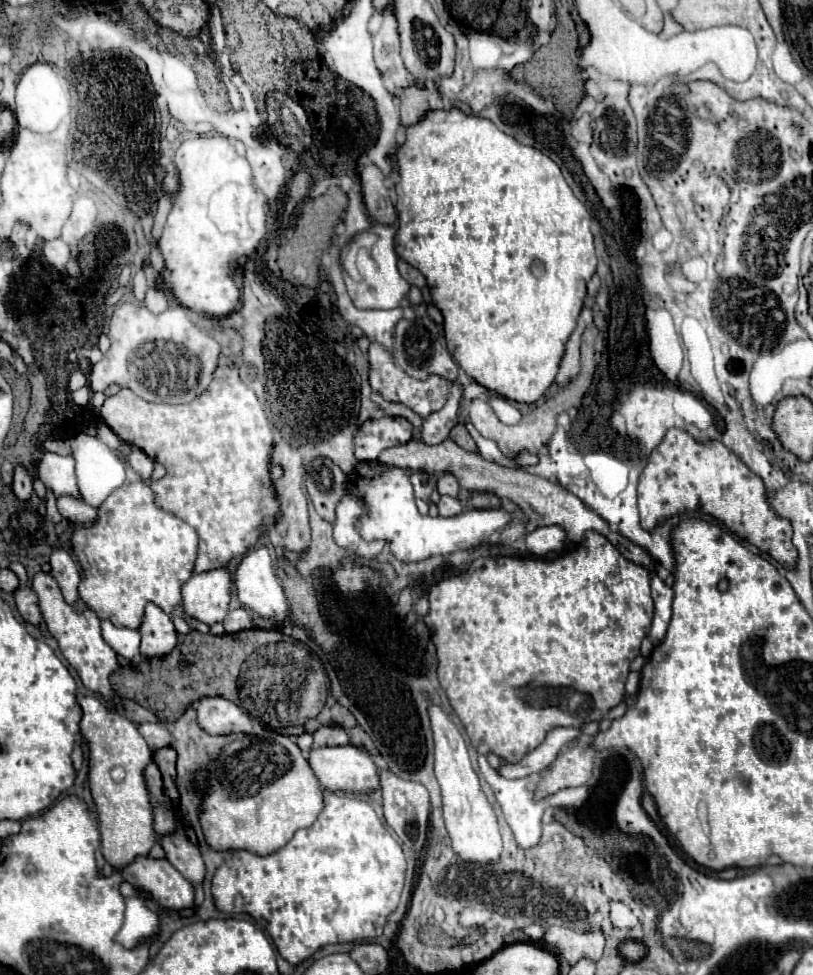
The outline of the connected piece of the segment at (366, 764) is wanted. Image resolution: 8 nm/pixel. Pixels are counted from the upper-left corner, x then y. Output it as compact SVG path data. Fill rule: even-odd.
M342 745L342 747L314 747L308 753L308 761L322 783L324 789L328 791L348 791L348 793L364 793L370 795L376 789L380 789L380 777L378 777L378 767L374 761L358 747L354 745Z

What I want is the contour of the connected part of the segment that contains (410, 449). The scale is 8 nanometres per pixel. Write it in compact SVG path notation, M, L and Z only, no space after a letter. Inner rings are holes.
M412 439L406 445L384 449L380 453L378 461L386 463L386 465L406 467L406 469L420 469L420 471L426 471L426 473L452 473L458 479L458 483L464 489L468 489L468 491L476 491L476 489L478 491L490 491L490 493L496 493L498 497L512 499L528 515L526 533L534 531L540 525L558 525L558 527L564 529L566 539L570 543L572 541L580 543L580 541L584 541L586 531L594 531L596 529L598 533L608 537L626 559L630 559L634 563L640 563L646 569L654 567L652 557L640 545L634 545L632 541L628 541L626 537L622 537L618 533L612 533L612 529L608 527L608 523L602 517L598 517L592 509L588 509L584 503L580 503L580 499L576 495L572 495L570 491L566 491L564 487L560 487L556 483L550 483L548 479L530 475L524 469L508 469L508 467L500 467L496 463L490 463L490 461L482 459L478 453L464 451L452 439L446 439L446 441L442 441L440 445L434 445L434 447L424 445L418 439Z

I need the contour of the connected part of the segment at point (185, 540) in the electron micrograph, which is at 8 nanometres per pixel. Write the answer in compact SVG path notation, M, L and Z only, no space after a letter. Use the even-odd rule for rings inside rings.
M142 481L128 483L116 489L108 501L102 503L98 521L82 529L78 527L72 537L72 549L80 567L84 567L84 579L80 581L78 593L80 599L100 617L112 621L116 627L138 629L144 615L144 605L148 601L162 607L170 613L174 607L182 604L181 587L184 581L192 575L194 561L198 555L198 533L186 525L182 519L158 509L154 505L154 493Z

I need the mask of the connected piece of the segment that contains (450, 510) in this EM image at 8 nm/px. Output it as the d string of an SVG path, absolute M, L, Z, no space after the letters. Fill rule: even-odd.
M444 495L438 501L438 511L440 511L442 517L454 517L454 515L460 515L462 513L462 505L460 505L458 499Z

